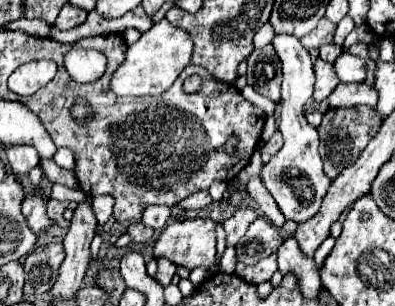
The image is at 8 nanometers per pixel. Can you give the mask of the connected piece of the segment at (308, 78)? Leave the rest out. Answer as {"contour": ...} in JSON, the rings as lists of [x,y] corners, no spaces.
{"contour":[[[275,35],[271,45],[275,47],[275,51],[283,63],[283,89],[281,89],[283,97],[281,97],[281,107],[279,107],[279,111],[281,111],[279,131],[283,133],[285,145],[263,167],[261,181],[267,187],[267,191],[273,195],[273,199],[277,201],[281,213],[287,219],[301,223],[301,221],[307,221],[313,215],[317,215],[321,201],[327,193],[327,187],[331,183],[331,179],[323,173],[323,161],[317,153],[317,147],[319,147],[317,129],[311,127],[303,115],[303,109],[305,109],[307,101],[311,99],[313,83],[315,83],[313,61],[311,61],[309,51],[293,35]]]}

